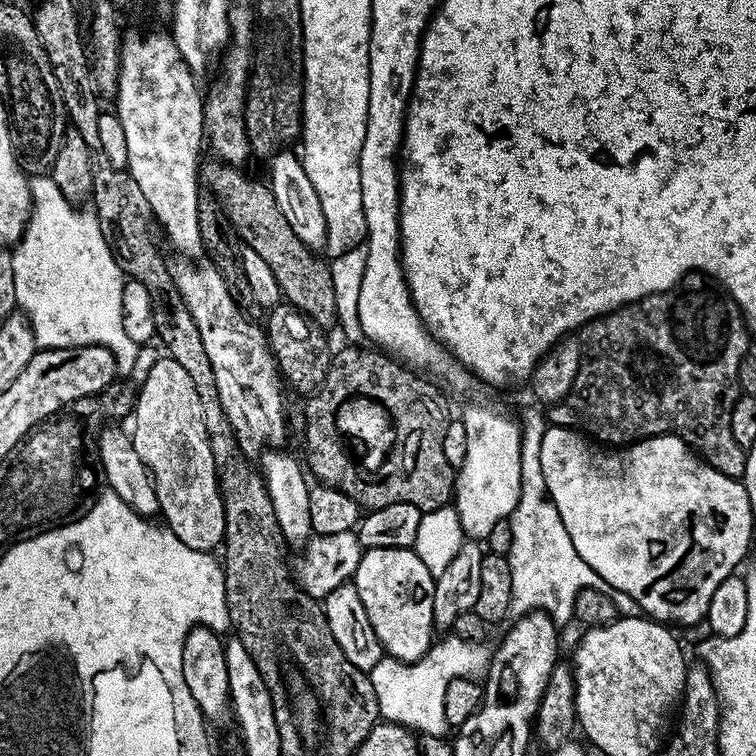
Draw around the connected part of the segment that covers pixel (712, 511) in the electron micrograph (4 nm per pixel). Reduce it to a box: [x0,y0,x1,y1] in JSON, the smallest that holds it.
[542,426,754,626]

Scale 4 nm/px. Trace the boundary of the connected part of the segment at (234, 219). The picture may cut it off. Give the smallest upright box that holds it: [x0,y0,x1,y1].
[202,162,337,330]

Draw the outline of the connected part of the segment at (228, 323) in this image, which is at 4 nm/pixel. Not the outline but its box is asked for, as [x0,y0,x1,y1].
[171,262,286,454]

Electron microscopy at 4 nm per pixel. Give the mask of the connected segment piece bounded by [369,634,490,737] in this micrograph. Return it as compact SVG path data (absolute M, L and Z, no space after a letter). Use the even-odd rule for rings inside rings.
M451 634L445 636L445 640L437 639L427 653L415 662L404 663L398 659L385 656L379 660L377 666L371 669L369 672L371 684L378 696L379 712L385 721L411 727L424 736L445 737L449 733L450 726L446 722L445 714L446 686L454 678L462 678L463 676L483 677L487 673L490 663L490 648L487 648L487 643L479 640L463 640Z

